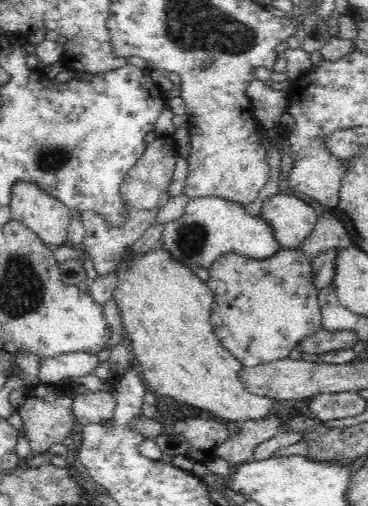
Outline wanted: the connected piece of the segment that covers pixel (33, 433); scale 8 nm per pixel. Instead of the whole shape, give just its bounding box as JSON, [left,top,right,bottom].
[16,384,87,455]

